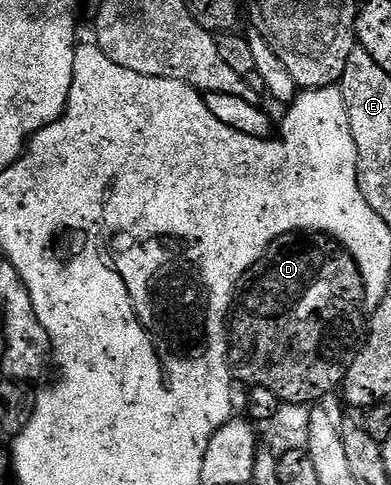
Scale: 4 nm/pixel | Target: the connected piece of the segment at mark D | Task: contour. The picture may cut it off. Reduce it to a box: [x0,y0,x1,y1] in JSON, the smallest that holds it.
[227,233,367,404]

